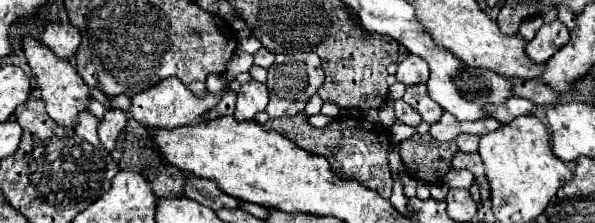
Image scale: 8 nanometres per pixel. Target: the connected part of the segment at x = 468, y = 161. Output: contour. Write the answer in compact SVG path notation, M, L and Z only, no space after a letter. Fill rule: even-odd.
M458 151L454 157L452 157L452 167L454 169L468 169L474 173L474 179L480 187L480 197L482 197L482 203L490 199L490 187L486 183L486 177L484 177L484 171L482 171L482 161L478 159L478 153L462 153Z

